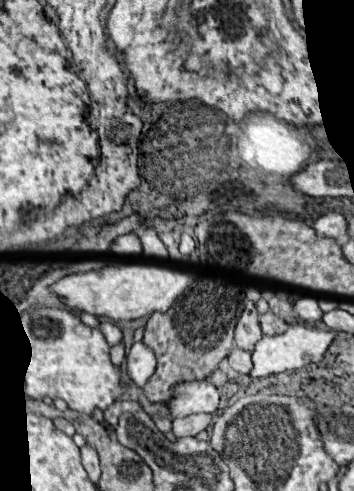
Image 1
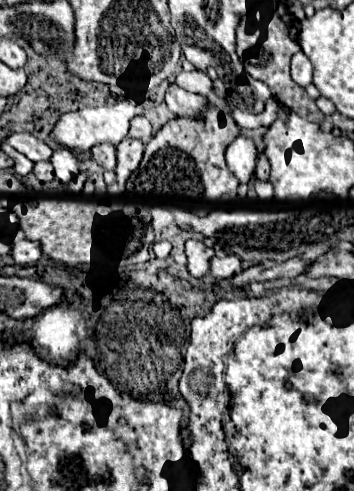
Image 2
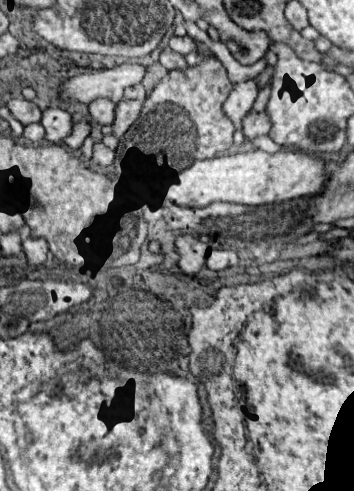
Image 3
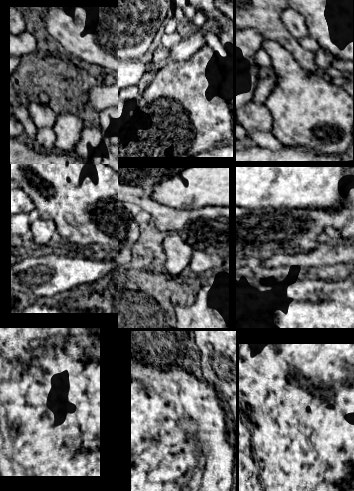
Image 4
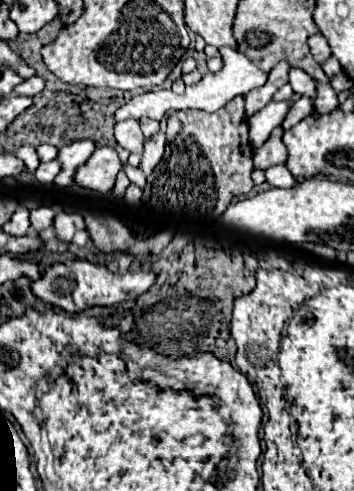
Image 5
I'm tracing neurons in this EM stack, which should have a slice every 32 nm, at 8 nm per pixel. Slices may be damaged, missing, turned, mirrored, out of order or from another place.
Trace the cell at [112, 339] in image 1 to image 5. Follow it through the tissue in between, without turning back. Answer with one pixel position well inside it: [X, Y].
[270, 154]

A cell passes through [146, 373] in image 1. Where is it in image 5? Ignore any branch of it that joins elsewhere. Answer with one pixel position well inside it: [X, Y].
[262, 125]

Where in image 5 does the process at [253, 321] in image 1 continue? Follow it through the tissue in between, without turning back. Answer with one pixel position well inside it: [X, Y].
[152, 151]

